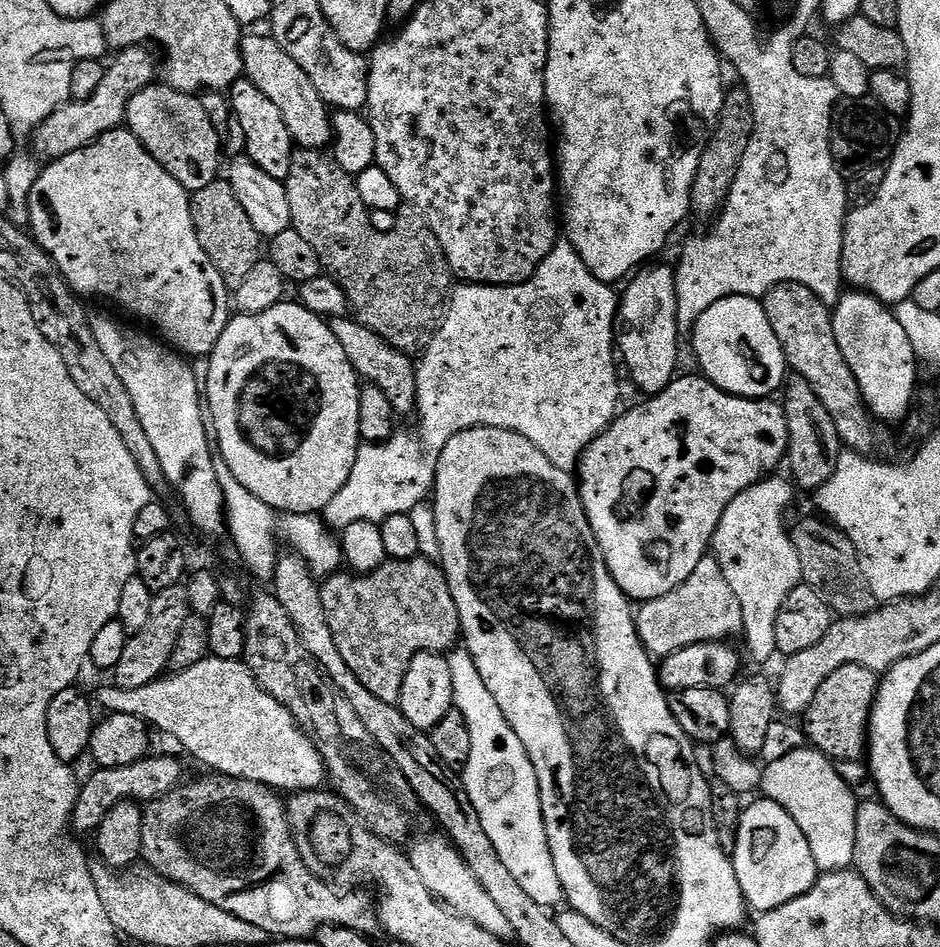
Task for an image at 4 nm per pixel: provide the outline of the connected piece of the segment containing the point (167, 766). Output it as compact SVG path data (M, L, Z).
M149 754L144 759L134 762L130 766L117 768L96 768L88 781L79 785L76 793L76 805L72 811L71 827L80 832L95 833L100 827L102 818L114 810L114 806L123 800L137 802L151 802L159 800L161 796L171 792L181 783L184 768L172 756L155 756Z

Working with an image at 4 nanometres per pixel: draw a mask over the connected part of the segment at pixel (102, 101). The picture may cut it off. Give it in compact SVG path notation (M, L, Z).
M137 46L135 48L125 48L115 53L116 57L104 70L102 82L98 85L98 90L85 100L71 99L63 104L46 122L42 122L34 133L36 140L37 157L45 156L45 161L51 162L60 156L70 154L74 150L84 148L87 144L92 144L99 136L121 127L128 116L130 98L138 94L153 83L158 76L158 56L152 53L153 49L148 46Z

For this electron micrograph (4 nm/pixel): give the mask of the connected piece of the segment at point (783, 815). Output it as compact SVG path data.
M759 798L752 805L745 807L740 814L740 825L736 835L736 845L730 853L732 865L738 874L738 886L742 886L742 894L749 909L757 908L757 913L763 914L774 910L778 906L786 906L799 896L805 896L812 889L818 879L814 856L810 850L810 844L806 836L799 829L798 823L778 802L767 798Z

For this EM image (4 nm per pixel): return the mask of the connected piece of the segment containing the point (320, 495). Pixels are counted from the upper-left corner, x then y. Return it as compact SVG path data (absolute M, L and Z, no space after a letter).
M282 302L262 314L245 316L236 314L231 317L222 330L222 338L212 348L211 356L207 357L208 384L206 380L206 412L210 417L210 428L214 433L214 444L218 449L219 459L228 467L228 476L238 478L254 498L266 502L277 513L294 516L311 516L323 513L324 508L346 486L346 478L350 478L350 470L354 470L354 458L358 454L362 443L358 430L358 398L362 381L357 376L354 366L350 366L350 358L346 358L346 350L342 350L342 342L334 338L331 323L323 316L316 316L306 310L299 302Z

